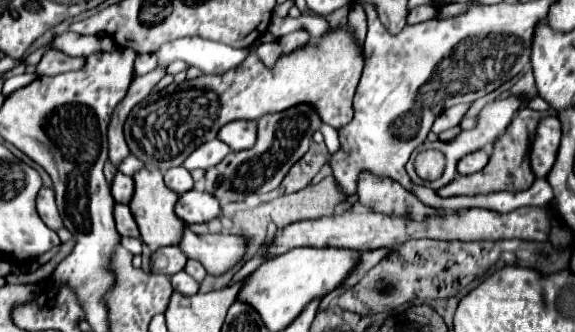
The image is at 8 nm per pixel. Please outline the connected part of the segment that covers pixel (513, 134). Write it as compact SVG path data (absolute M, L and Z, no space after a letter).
M521 109L509 129L505 131L505 135L501 135L495 141L495 149L493 155L487 163L487 167L483 171L477 171L475 175L457 175L449 185L441 187L437 193L441 197L451 197L451 195L487 195L487 193L495 193L495 191L525 191L533 185L535 181L535 173L531 171L531 139L537 131L537 125L541 123L541 119L545 117L557 117L557 111L549 109L549 111L531 111L531 109Z

